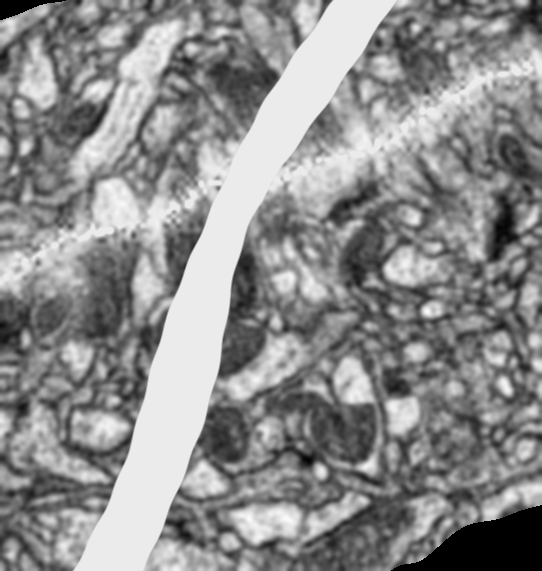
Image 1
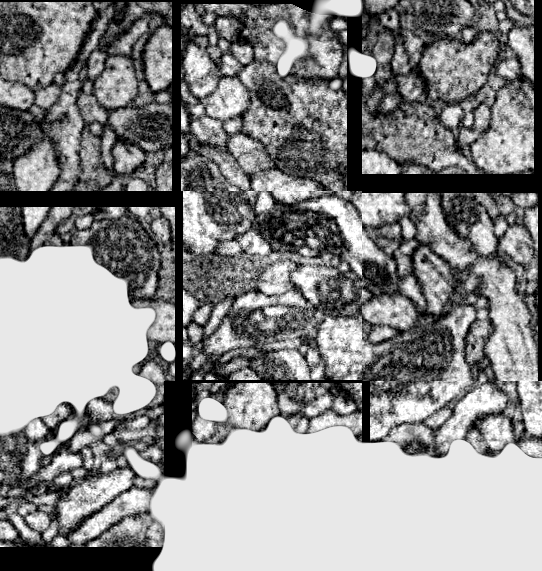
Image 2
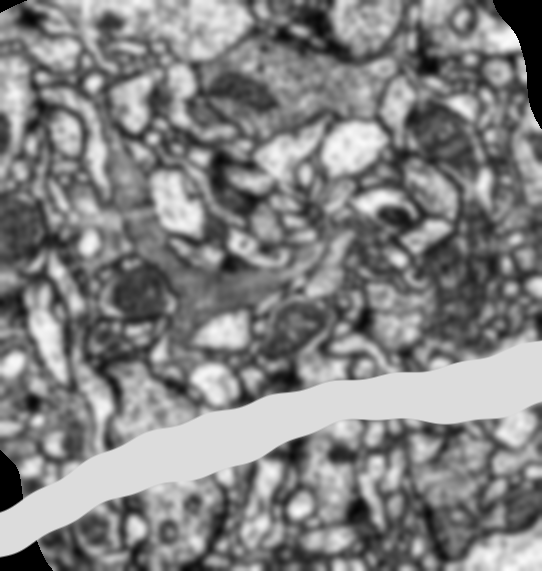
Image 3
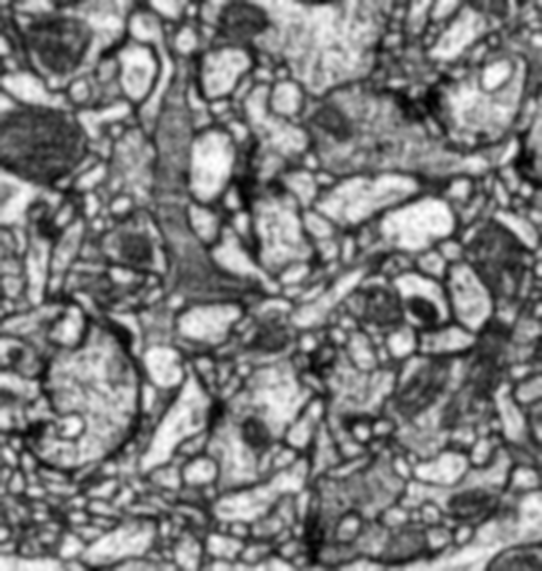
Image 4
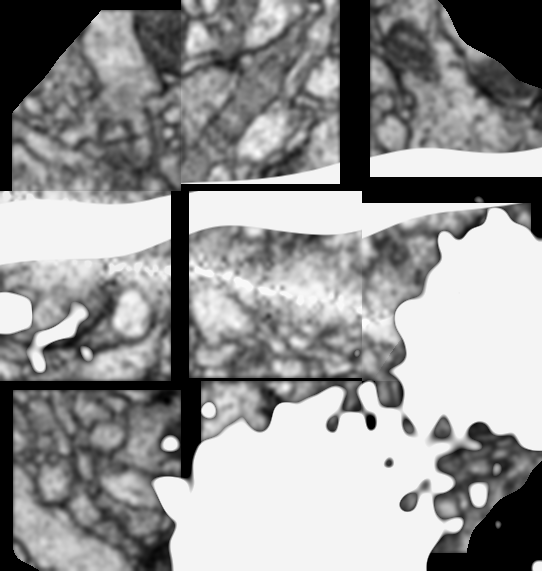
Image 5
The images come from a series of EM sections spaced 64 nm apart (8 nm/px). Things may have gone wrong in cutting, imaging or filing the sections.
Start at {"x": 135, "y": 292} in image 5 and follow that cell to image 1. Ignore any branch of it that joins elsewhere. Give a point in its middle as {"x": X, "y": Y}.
{"x": 420, "y": 348}

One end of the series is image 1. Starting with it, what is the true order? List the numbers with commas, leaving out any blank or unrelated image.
1, 2, 3, 4, 5

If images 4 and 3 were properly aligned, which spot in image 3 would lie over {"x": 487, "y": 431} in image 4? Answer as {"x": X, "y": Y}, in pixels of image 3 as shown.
{"x": 510, "y": 297}

